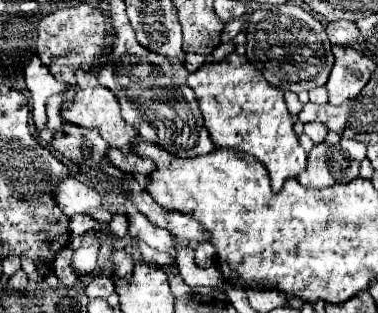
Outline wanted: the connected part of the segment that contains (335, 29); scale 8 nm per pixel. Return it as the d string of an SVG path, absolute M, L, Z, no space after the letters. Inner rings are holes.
M332 21L332 23L326 23L326 33L328 33L332 45L356 47L358 29L350 21Z

